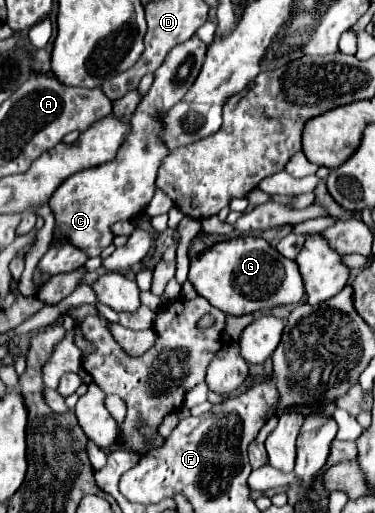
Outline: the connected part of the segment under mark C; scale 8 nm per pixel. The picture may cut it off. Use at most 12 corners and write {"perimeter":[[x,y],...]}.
{"perimeter":[[206,44],[174,46],[106,166],[54,192],[52,246],[88,256],[146,212],[170,154],[162,116],[200,74]]}

